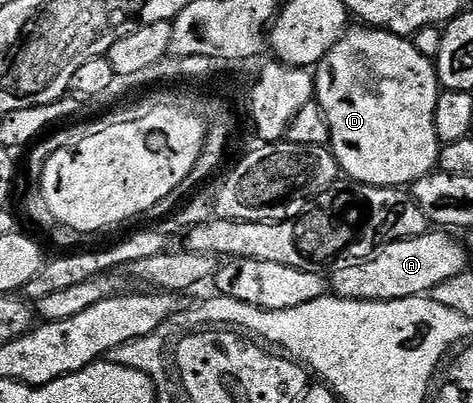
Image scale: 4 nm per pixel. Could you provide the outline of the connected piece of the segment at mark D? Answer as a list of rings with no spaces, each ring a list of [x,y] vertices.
[[[372,26],[350,27],[341,35],[339,42],[335,42],[335,46],[331,46],[329,53],[324,56],[321,63],[316,65],[315,68],[315,103],[323,110],[323,114],[327,120],[327,126],[329,127],[328,147],[337,160],[338,169],[344,175],[346,172],[349,175],[346,177],[350,181],[359,184],[370,184],[371,186],[379,186],[380,188],[410,186],[417,179],[423,178],[438,167],[439,157],[443,147],[435,134],[435,106],[437,105],[438,95],[439,85],[437,83],[437,69],[434,61],[423,58],[423,54],[419,54],[419,50],[415,50],[412,39],[396,36],[394,32],[387,32]]]

